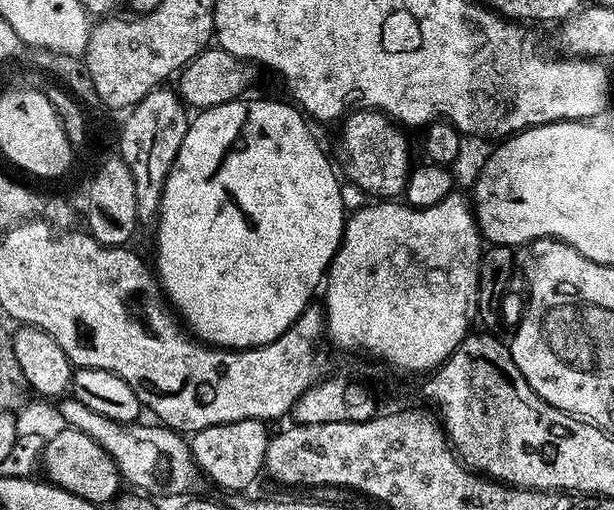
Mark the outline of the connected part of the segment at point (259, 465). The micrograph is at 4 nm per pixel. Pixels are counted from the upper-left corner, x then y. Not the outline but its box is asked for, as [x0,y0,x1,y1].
[190,419,270,491]

